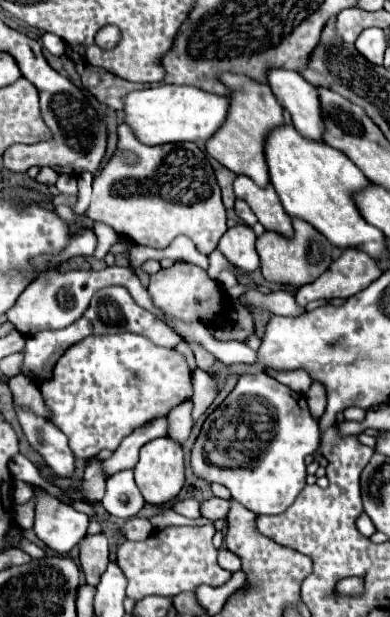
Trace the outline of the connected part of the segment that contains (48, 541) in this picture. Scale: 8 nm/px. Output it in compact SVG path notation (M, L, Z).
M35 489L37 511L35 511L35 535L45 543L45 547L55 553L69 553L85 535L89 527L89 517L59 503L53 495L43 489Z

